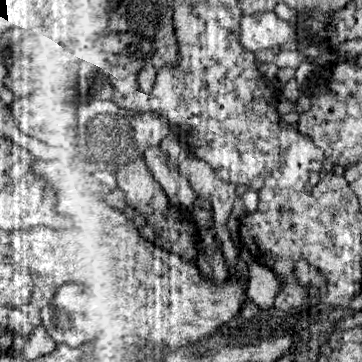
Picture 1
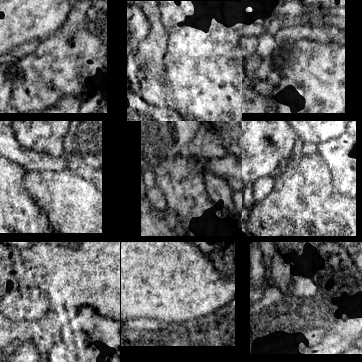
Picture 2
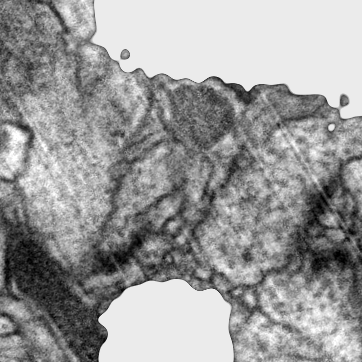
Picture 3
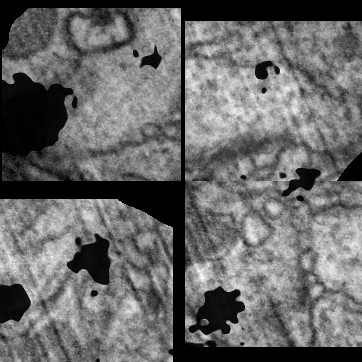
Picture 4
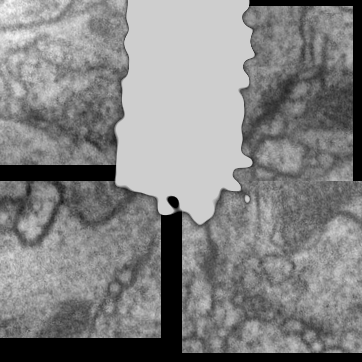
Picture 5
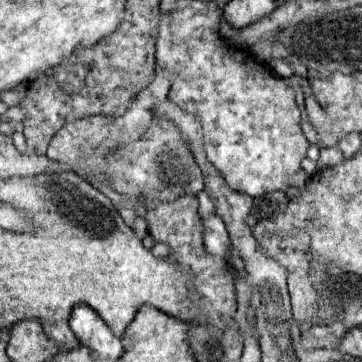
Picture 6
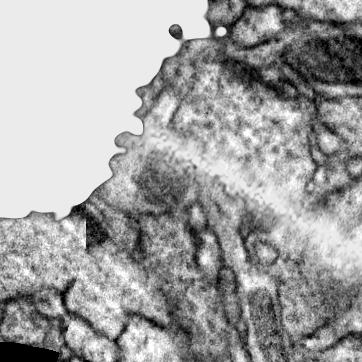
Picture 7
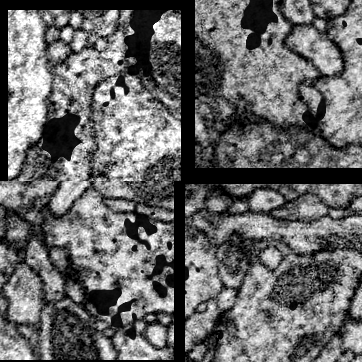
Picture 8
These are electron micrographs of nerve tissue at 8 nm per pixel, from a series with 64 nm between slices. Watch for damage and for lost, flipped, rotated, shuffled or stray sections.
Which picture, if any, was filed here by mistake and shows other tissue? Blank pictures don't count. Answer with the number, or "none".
none

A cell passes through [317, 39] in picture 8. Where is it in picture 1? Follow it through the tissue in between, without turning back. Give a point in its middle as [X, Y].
[73, 318]

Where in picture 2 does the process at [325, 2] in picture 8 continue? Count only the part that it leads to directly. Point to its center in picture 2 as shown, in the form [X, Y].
[24, 356]

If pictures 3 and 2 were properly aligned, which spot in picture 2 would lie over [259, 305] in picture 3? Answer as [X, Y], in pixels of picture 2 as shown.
[316, 142]

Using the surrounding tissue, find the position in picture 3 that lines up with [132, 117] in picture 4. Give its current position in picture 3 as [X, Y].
[93, 177]

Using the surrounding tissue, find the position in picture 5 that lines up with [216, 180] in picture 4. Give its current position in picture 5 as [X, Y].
[311, 86]

